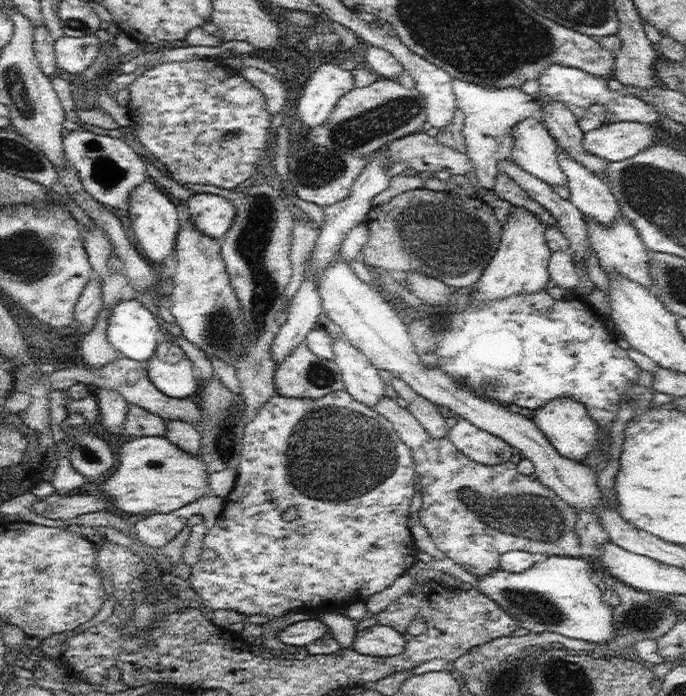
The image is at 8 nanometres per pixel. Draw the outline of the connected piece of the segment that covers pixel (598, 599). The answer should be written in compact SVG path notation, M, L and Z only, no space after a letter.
M581 556L539 557L530 568L522 572L494 571L487 575L480 575L476 588L486 596L495 600L508 614L519 620L519 626L527 628L530 633L556 632L570 638L578 638L588 642L604 643L615 637L615 628L612 626L612 609L602 600L602 591L598 589L596 579L593 578L588 563Z

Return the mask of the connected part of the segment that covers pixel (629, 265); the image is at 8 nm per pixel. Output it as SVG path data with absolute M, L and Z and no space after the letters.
M619 214L616 222L610 228L598 224L598 220L594 220L590 216L585 216L585 220L592 249L596 252L602 270L606 274L626 276L628 280L632 280L632 282L636 282L636 284L640 284L640 286L644 286L646 290L649 290L654 285L654 281L652 281L652 277L648 272L648 261L651 256L646 252L644 243L642 243L636 228L622 214Z

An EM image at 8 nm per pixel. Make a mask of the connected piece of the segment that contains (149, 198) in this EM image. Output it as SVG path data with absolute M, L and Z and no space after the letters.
M146 178L130 193L128 211L132 219L132 229L150 264L163 264L168 255L175 250L176 238L180 232L178 210L164 191L160 190L151 178Z

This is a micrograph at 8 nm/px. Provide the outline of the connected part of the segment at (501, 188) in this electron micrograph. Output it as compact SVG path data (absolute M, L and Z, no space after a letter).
M498 170L499 173L495 178L495 185L492 191L497 193L501 199L507 200L512 205L526 208L533 214L536 214L541 222L550 227L556 226L556 220L552 214L546 211L541 204L538 204L516 181L513 181L504 171Z

